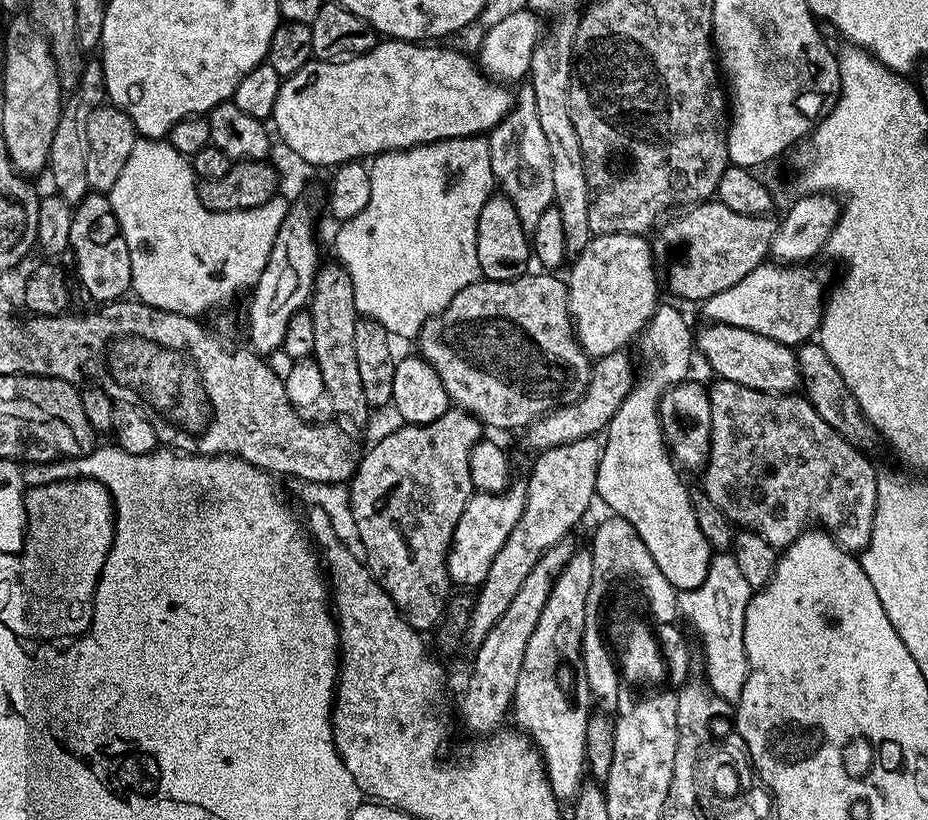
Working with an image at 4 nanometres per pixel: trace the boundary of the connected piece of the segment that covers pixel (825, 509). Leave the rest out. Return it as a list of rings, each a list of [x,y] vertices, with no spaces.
[[[717,379],[715,383],[716,385],[711,385],[708,393],[712,407],[712,441],[710,442],[708,467],[702,472],[702,477],[704,476],[702,487],[704,493],[710,498],[710,502],[714,502],[714,506],[718,506],[718,510],[722,510],[722,514],[737,529],[747,530],[766,538],[769,546],[777,550],[789,548],[801,534],[809,531],[813,526],[819,526],[823,531],[829,532],[847,552],[853,554],[863,552],[867,548],[870,534],[874,530],[874,510],[878,498],[876,489],[878,469],[868,461],[869,457],[859,448],[850,446],[850,442],[846,442],[846,438],[842,438],[842,434],[838,434],[838,430],[834,430],[834,426],[829,426],[818,415],[818,410],[814,410],[814,406],[803,395],[763,392],[754,390],[750,386],[742,386],[738,382],[722,379]]]

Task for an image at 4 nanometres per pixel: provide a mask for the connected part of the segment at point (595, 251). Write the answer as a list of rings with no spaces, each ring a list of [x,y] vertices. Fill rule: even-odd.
[[[602,234],[593,235],[592,241],[582,250],[579,256],[571,261],[567,269],[566,287],[568,290],[568,309],[572,315],[572,326],[576,339],[584,353],[590,358],[609,356],[615,352],[627,349],[628,343],[635,341],[645,328],[649,327],[652,315],[657,315],[656,295],[660,288],[656,285],[656,268],[654,263],[654,248],[644,241],[640,234]]]

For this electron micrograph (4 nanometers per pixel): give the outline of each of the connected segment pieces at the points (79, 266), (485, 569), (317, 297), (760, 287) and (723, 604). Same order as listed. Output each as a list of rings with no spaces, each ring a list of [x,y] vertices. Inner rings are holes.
[[[89,191],[73,207],[68,235],[68,248],[76,259],[76,276],[81,286],[99,302],[121,299],[132,286],[130,250],[118,226],[117,209],[108,199],[105,193]]]
[[[513,483],[504,492],[476,492],[470,502],[466,502],[466,510],[462,510],[462,518],[458,518],[458,526],[454,530],[452,549],[448,552],[448,577],[453,585],[461,584],[464,588],[472,588],[471,590],[479,589],[486,574],[490,574],[490,566],[494,566],[494,554],[502,550],[502,542],[510,538],[510,530],[514,530],[518,518],[522,518],[527,493],[528,489],[523,483]]]
[[[343,263],[328,264],[316,273],[316,284],[312,288],[310,311],[314,318],[314,350],[311,359],[315,360],[326,382],[326,394],[330,394],[333,413],[345,416],[356,424],[364,424],[370,415],[366,394],[362,390],[362,378],[358,374],[358,358],[354,351],[354,326],[358,319],[354,302],[354,286]]]
[[[765,262],[750,274],[746,274],[746,278],[742,278],[742,282],[730,286],[730,290],[722,290],[722,294],[714,294],[710,299],[703,301],[702,308],[704,308],[705,321],[726,326],[740,326],[742,330],[754,330],[754,334],[774,338],[774,342],[799,346],[811,341],[817,335],[825,312],[825,305],[826,288],[824,292],[812,266]]]
[[[731,551],[722,552],[712,557],[708,565],[706,582],[689,592],[680,592],[678,596],[678,612],[696,627],[700,635],[700,644],[704,647],[704,662],[706,664],[706,682],[718,698],[722,698],[729,706],[734,706],[742,698],[742,686],[746,686],[748,677],[748,659],[744,645],[744,623],[746,622],[746,606],[750,602],[754,589],[746,582],[746,578],[738,570],[738,562]]]

